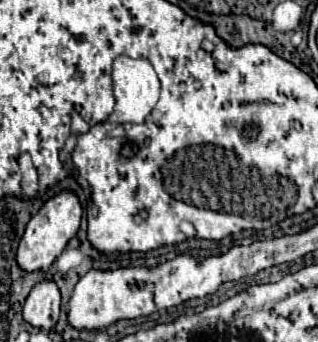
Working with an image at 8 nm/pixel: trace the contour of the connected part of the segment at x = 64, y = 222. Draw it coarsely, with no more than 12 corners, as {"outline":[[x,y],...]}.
{"outline":[[72,191],[50,197],[16,253],[24,271],[50,269],[82,221]]}

